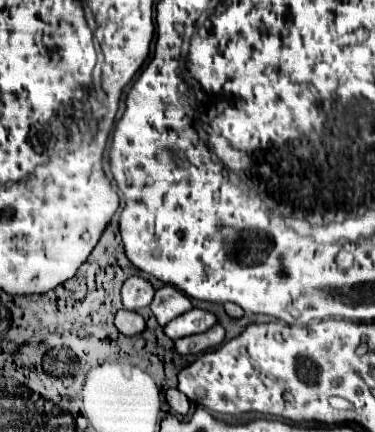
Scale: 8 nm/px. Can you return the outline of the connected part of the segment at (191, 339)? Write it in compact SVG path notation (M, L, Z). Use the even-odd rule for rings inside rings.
M217 323L215 327L211 327L211 331L205 331L199 335L189 335L189 337L175 341L175 349L181 355L189 355L189 353L197 355L197 353L203 353L207 349L219 347L223 343L223 337L225 337L225 329Z

